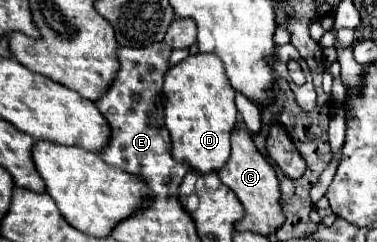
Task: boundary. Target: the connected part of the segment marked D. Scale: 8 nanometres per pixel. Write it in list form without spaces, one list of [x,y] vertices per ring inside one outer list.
[[[196,54],[182,60],[164,76],[166,128],[170,132],[170,150],[178,162],[186,162],[200,174],[218,172],[230,158],[230,132],[236,126],[234,88],[224,72],[220,58]]]

